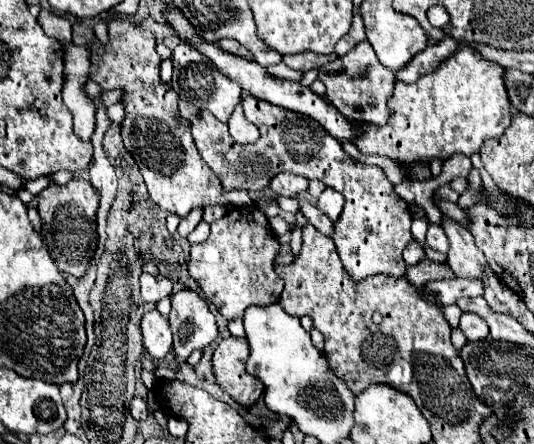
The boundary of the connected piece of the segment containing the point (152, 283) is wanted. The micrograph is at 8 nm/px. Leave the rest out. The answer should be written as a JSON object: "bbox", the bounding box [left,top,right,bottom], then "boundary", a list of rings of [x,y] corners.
{"bbox":[141,274,171,302],"boundary":[[[141,274],[141,298],[145,302],[159,302],[161,298],[171,294],[171,280],[167,276],[151,276],[151,274]]]}

